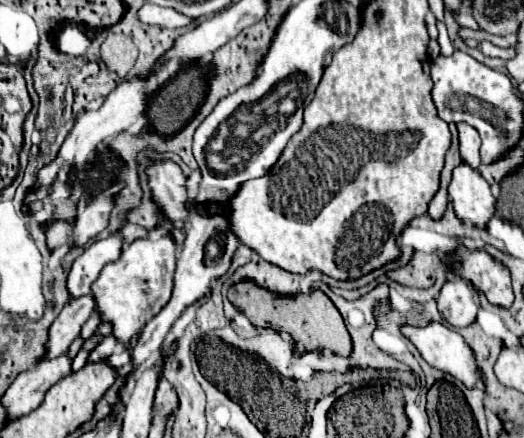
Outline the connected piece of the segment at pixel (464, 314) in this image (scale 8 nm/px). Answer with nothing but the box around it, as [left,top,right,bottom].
[437,281,480,327]

